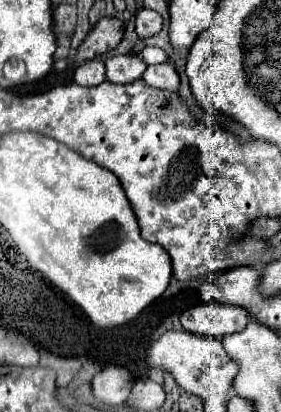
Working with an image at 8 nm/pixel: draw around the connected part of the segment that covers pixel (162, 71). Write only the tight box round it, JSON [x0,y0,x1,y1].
[144,62,180,92]

